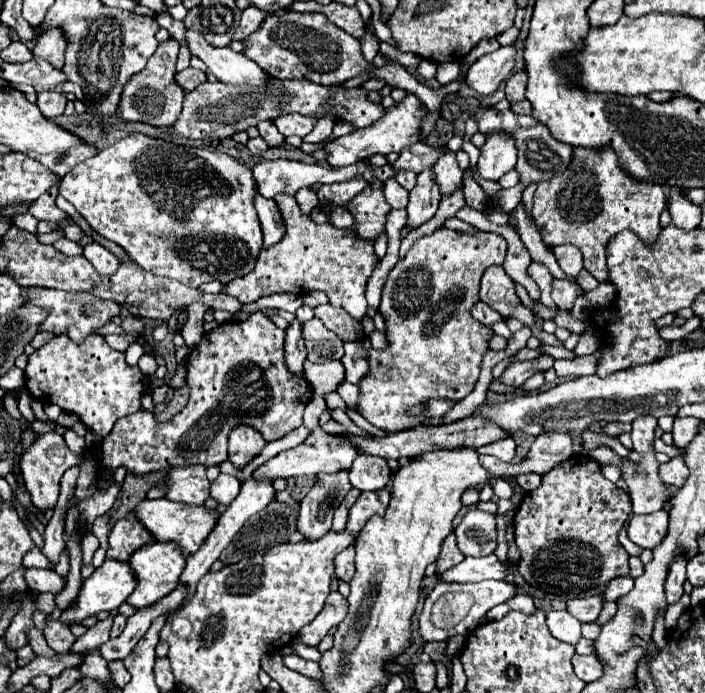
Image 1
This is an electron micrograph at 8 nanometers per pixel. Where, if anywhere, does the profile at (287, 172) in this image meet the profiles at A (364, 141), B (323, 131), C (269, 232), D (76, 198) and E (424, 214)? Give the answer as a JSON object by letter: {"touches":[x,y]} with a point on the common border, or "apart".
{"A":{"touches":[348,165]},"B":"apart","C":{"touches":[264,196]},"D":{"touches":[255,181]},"E":{"touches":[416,183]}}

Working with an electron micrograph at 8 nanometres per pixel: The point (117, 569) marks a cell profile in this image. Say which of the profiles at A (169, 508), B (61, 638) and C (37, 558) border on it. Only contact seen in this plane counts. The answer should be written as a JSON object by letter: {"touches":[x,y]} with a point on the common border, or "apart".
{"A":"apart","B":{"touches":[63,623]},"C":"apart"}

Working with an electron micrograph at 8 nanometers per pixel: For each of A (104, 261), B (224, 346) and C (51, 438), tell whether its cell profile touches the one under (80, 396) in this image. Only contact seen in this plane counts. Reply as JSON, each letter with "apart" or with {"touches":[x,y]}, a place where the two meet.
{"A":"apart","B":{"touches":[119,419]},"C":"apart"}

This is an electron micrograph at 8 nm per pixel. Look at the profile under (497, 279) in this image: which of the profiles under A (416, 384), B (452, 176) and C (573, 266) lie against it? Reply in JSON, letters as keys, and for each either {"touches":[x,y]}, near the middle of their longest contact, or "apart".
{"A":{"touches":[482,276]},"B":"apart","C":"apart"}

